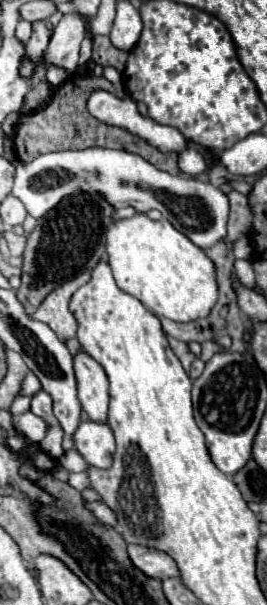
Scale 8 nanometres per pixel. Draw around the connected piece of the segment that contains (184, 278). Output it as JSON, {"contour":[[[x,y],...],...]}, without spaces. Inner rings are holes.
{"contour":[[[134,215],[130,219],[112,221],[110,229],[106,231],[106,253],[116,285],[124,293],[142,301],[142,305],[156,315],[168,317],[178,323],[196,321],[206,317],[218,299],[214,263],[206,257],[206,253],[200,247],[196,247],[184,233],[176,231],[166,219],[152,221],[148,215]]]}

